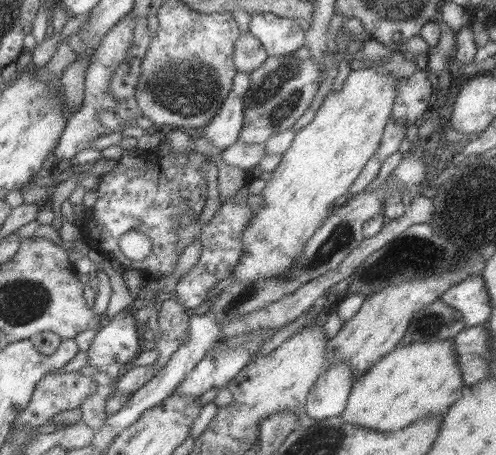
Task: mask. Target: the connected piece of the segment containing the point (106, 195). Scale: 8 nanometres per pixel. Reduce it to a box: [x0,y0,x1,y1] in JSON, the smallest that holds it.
[79,129,207,282]

